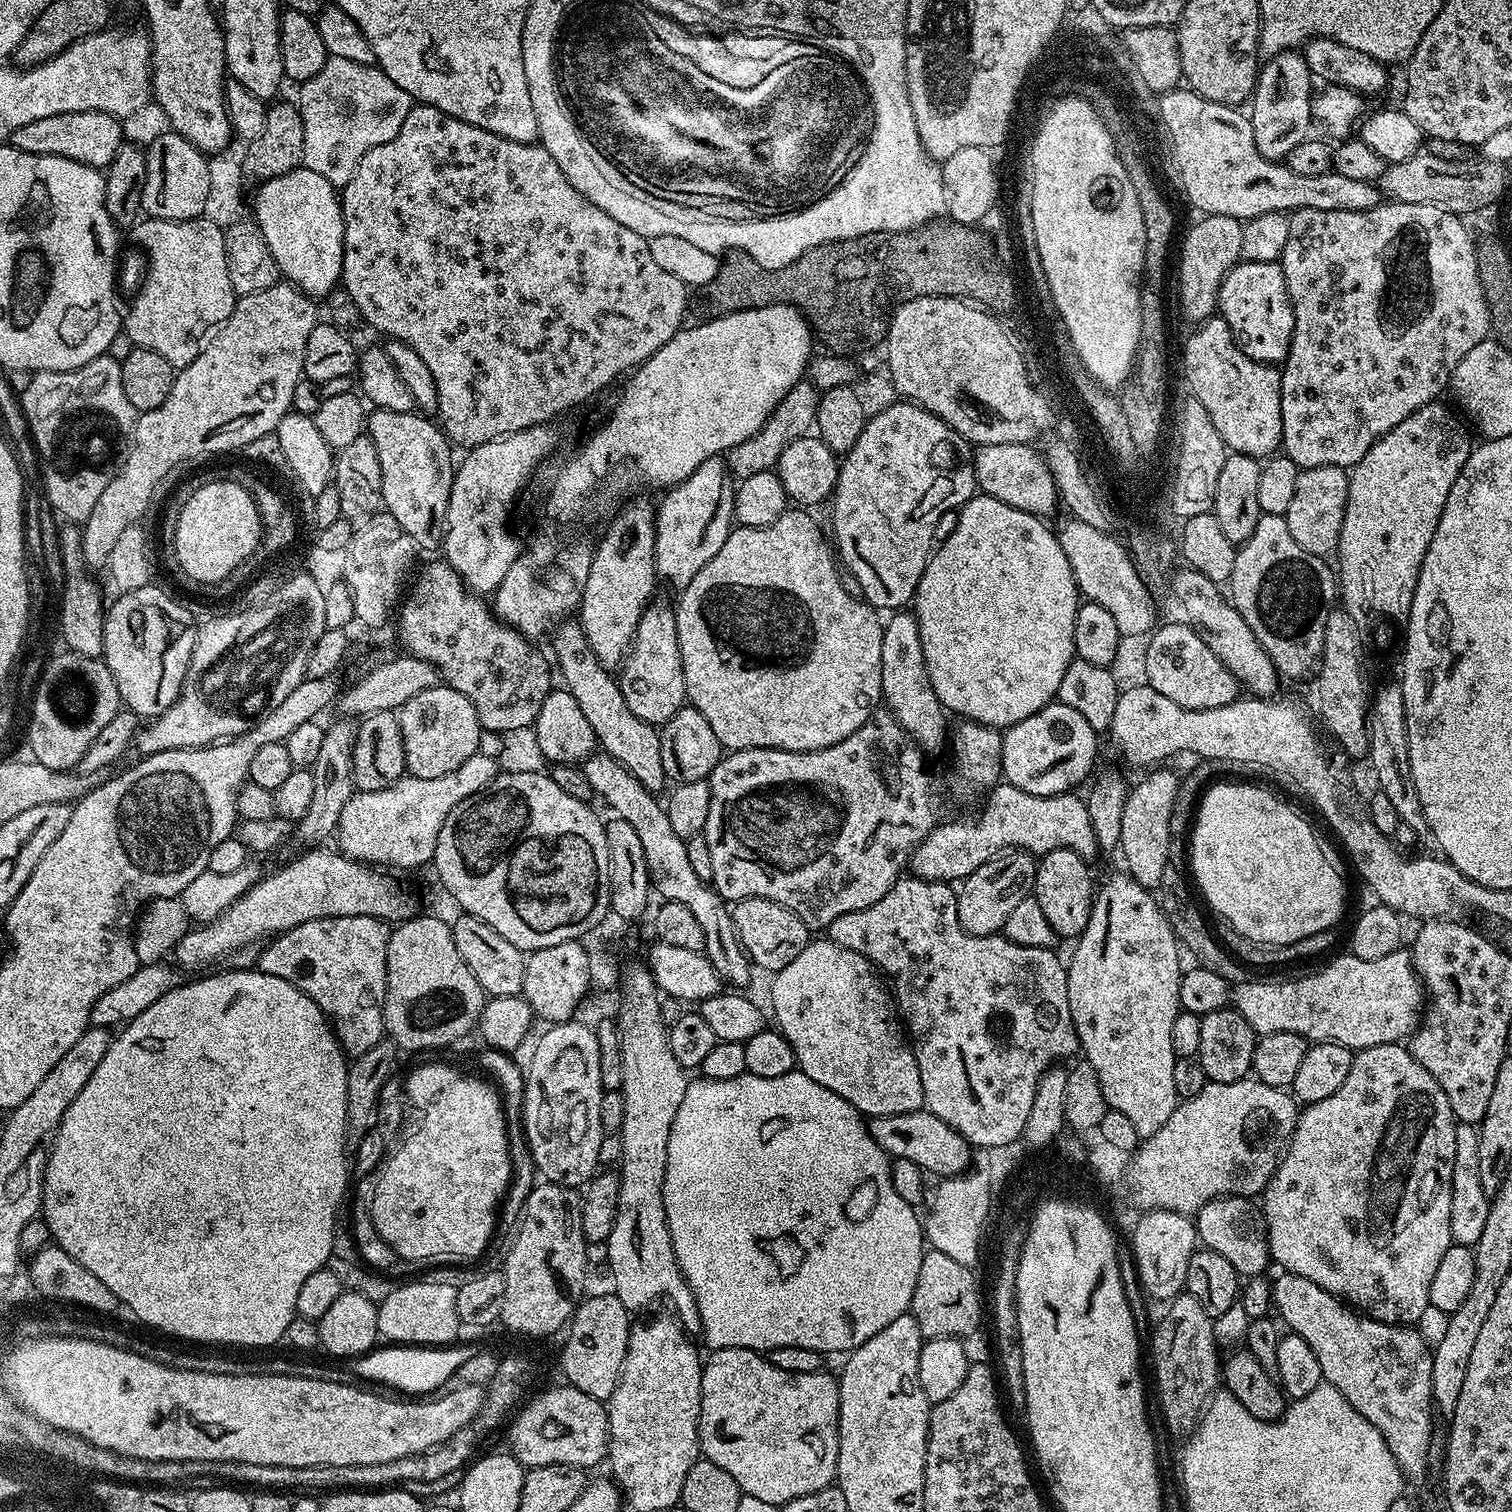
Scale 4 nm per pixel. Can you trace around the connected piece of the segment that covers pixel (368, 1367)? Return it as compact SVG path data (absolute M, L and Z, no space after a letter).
M388 1344L378 1346L371 1352L357 1357L350 1366L351 1371L359 1378L394 1388L408 1396L426 1396L435 1393L438 1387L446 1386L453 1373L472 1359L477 1347L472 1344L452 1344L449 1346L411 1346Z

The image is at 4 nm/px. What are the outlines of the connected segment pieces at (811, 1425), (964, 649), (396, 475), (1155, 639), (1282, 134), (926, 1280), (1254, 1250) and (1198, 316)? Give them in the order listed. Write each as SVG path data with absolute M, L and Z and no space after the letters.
M718 1348L711 1353L712 1357L703 1361L702 1390L700 1391L700 1421L698 1434L700 1435L700 1451L703 1459L714 1462L714 1466L722 1466L734 1482L738 1482L741 1493L745 1496L763 1498L765 1502L782 1505L794 1498L802 1498L806 1494L814 1494L818 1490L829 1487L836 1479L836 1459L840 1445L840 1382L828 1370L821 1370L814 1374L790 1374L786 1370L778 1370L778 1366L770 1363L767 1355L761 1354L754 1348Z
M983 494L973 495L965 500L958 515L960 517L957 518L952 533L944 541L941 539L938 547L929 556L926 570L916 587L914 615L918 622L918 634L922 638L922 654L926 658L926 670L930 674L934 694L938 694L941 706L949 713L957 712L965 721L1003 730L1011 724L1022 722L1022 718L1030 718L1030 714L1038 714L1038 710L1042 710L1057 699L1062 678L1076 656L1074 618L1077 608L1082 603L1082 597L1079 588L1076 587L1074 574L1070 570L1070 562L1060 545L1059 535L1053 529L1051 532L1041 517L1031 516L1029 512L1023 512L1014 506L1006 506L1006 502Z
M385 408L375 409L366 420L366 434L374 442L374 450L378 450L378 466L382 466L380 498L383 507L398 520L399 525L421 549L432 548L435 544L437 547L441 543L454 475L454 459L452 460L451 452L453 449L450 447L450 441L439 423L432 421L431 424L428 420L431 419L427 415L416 410L395 412Z
M1161 623L1147 637L1148 649L1144 652L1143 679L1154 690L1158 690L1158 694L1166 694L1170 702L1178 702L1178 706L1183 708L1210 710L1226 706L1238 696L1238 681L1235 674L1216 657L1214 650L1210 650L1204 637L1191 623L1183 623Z
M1289 50L1269 56L1259 69L1256 88L1250 97L1250 119L1254 130L1256 148L1268 160L1283 161L1298 146L1309 139L1308 127L1314 124L1313 94L1314 77L1299 51Z
M925 1251L922 1270L918 1270L918 1282L914 1282L910 1309L910 1315L918 1322L918 1330L922 1330L925 1338L965 1338L975 1334L980 1324L980 1288L976 1285L974 1272L947 1254Z
M1219 1196L1203 1204L1194 1216L1199 1243L1209 1252L1222 1254L1222 1258L1226 1258L1226 1262L1244 1278L1261 1275L1265 1271L1263 1268L1270 1264L1264 1214L1252 1204L1255 1203L1243 1196Z
M1229 216L1199 217L1200 221L1189 230L1180 244L1180 308L1188 320L1204 322L1220 303L1220 287L1226 274L1241 263L1242 230L1244 224Z

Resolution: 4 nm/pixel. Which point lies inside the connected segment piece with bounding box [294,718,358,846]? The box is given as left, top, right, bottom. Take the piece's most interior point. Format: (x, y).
(332, 771)

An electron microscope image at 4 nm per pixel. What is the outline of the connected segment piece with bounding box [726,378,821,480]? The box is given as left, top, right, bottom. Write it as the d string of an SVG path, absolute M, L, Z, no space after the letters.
M802 378L787 392L774 411L769 414L767 422L759 431L747 439L746 442L736 444L735 447L729 449L726 456L729 471L741 480L749 477L750 474L773 469L786 445L802 436L809 435L809 432L813 429L820 398L819 388L809 379Z

